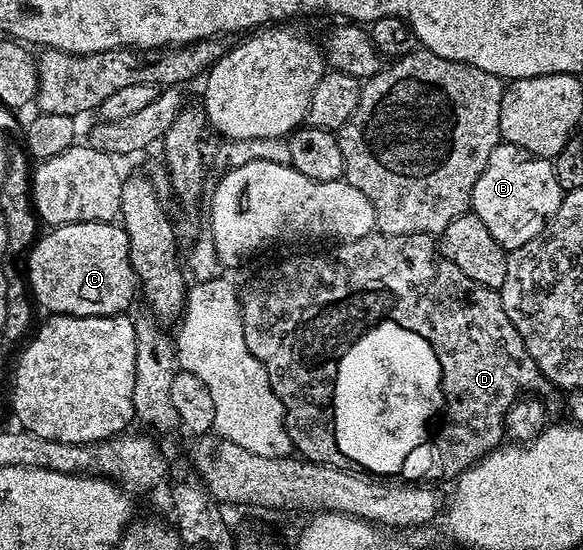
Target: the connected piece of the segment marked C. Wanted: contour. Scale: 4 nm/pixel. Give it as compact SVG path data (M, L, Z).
M111 221L66 223L63 227L55 227L47 232L28 251L28 287L37 306L39 303L47 307L47 312L55 315L92 317L123 314L134 295L136 299L136 280L126 230Z

